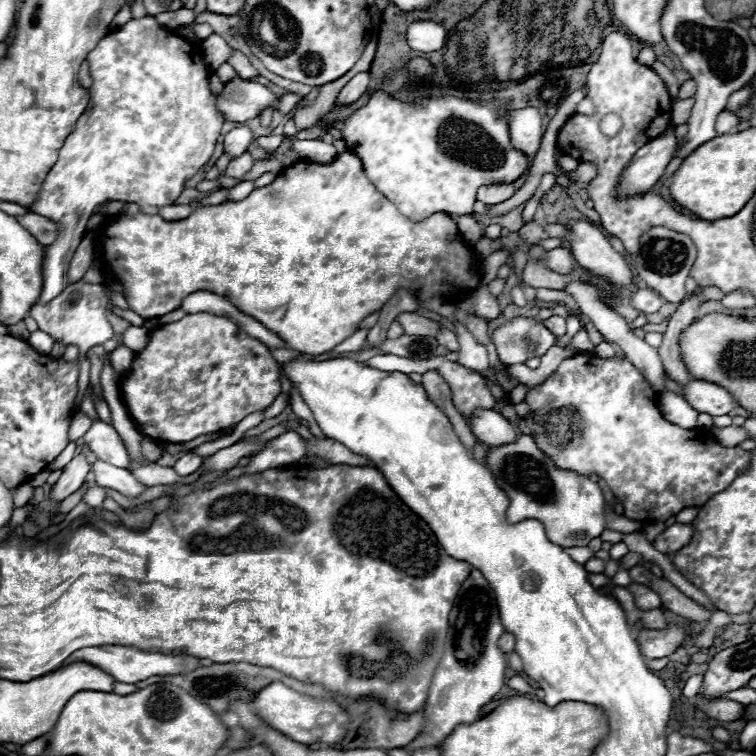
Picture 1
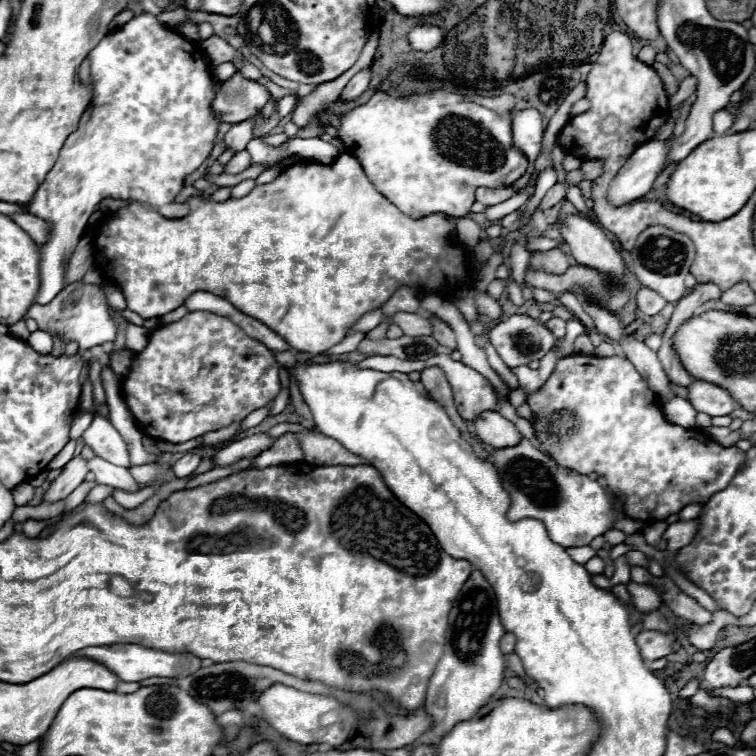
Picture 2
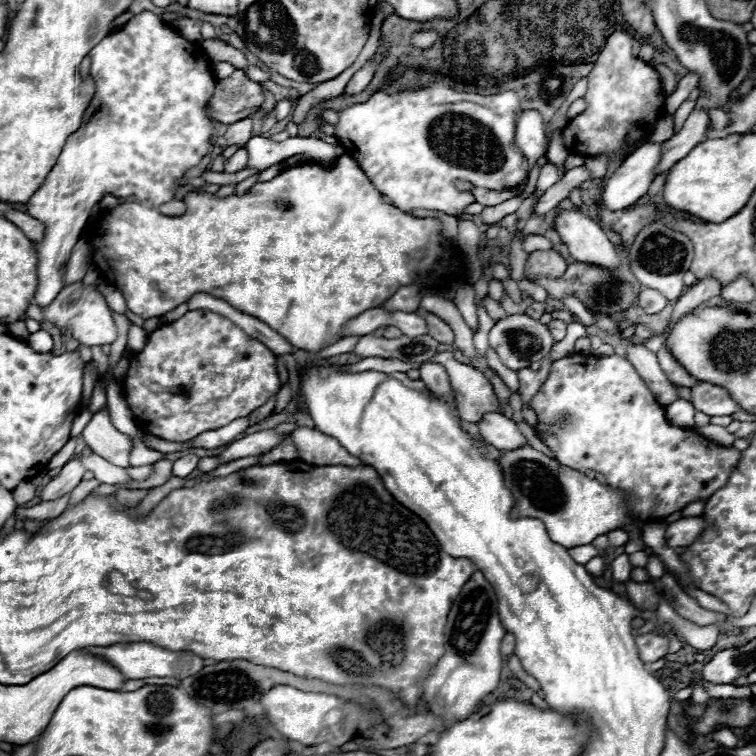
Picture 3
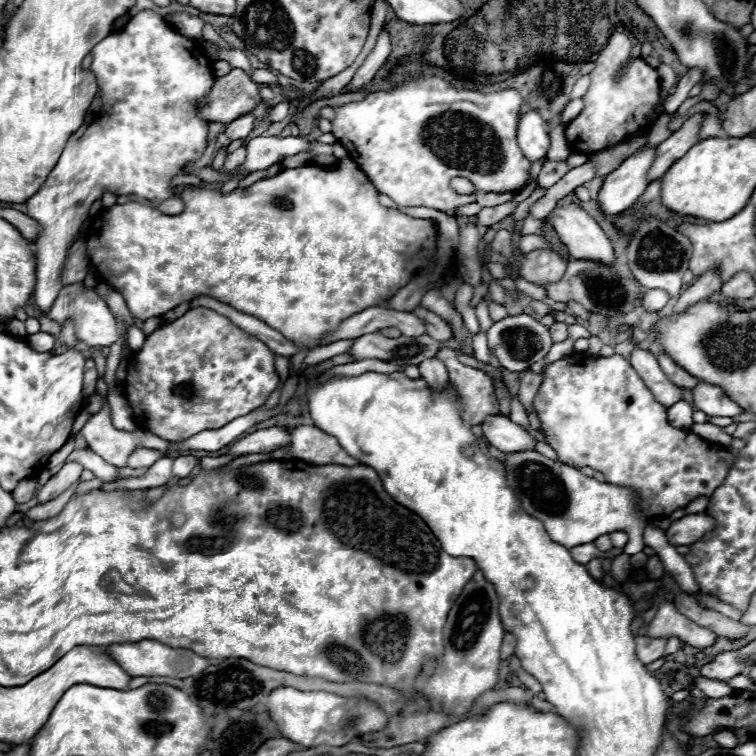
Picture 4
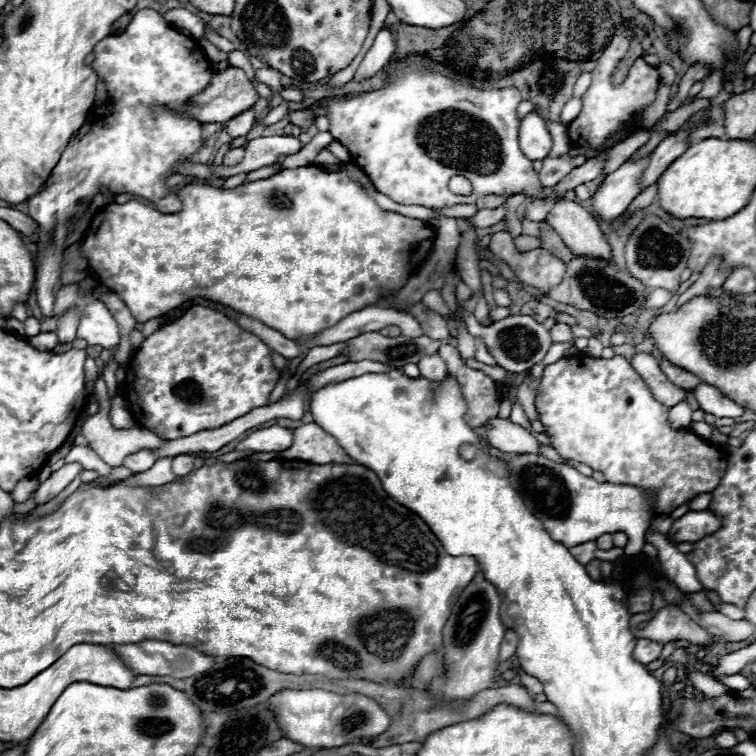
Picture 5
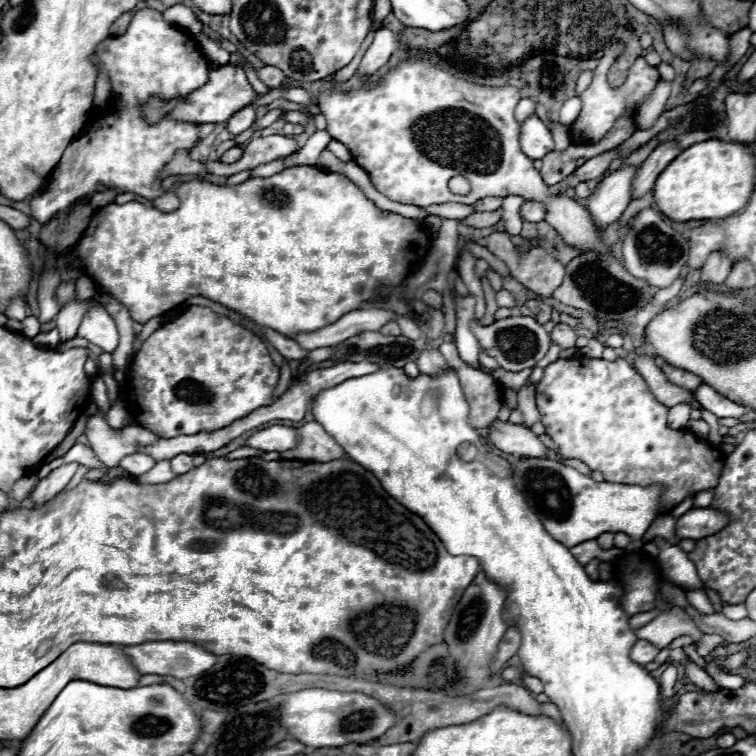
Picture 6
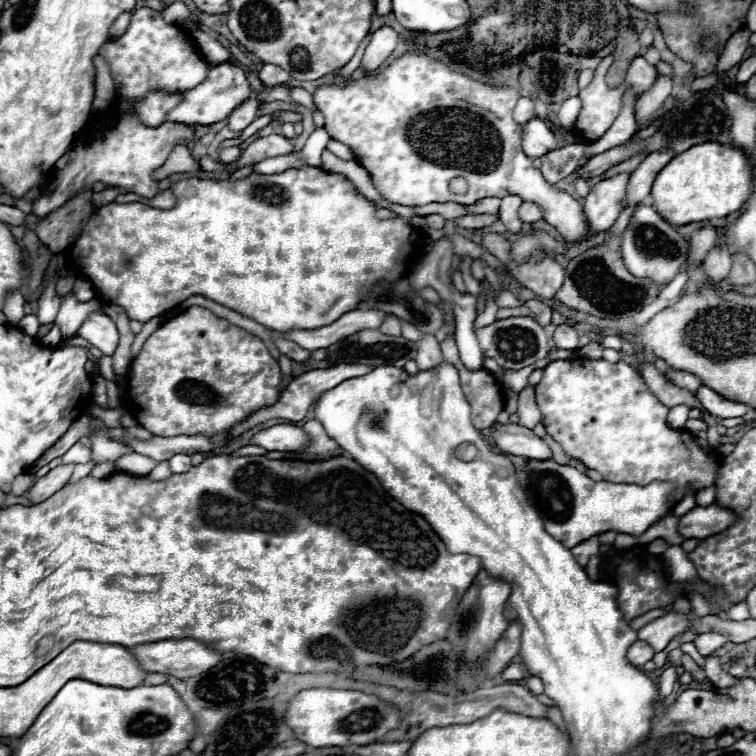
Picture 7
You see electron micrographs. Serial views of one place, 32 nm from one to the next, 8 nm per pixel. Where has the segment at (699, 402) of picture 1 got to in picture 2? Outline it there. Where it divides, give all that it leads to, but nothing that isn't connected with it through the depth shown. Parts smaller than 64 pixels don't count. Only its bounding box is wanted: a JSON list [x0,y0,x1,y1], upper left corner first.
[688,380,736,416]

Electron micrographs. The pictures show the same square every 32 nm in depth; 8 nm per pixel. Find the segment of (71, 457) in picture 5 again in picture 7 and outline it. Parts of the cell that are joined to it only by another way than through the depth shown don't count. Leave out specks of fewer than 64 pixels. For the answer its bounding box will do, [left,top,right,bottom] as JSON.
[62,442,92,464]

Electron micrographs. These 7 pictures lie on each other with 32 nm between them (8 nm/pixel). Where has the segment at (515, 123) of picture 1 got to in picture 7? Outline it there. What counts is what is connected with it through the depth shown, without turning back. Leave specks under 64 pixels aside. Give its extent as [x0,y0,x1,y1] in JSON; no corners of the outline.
[522,118,556,158]

